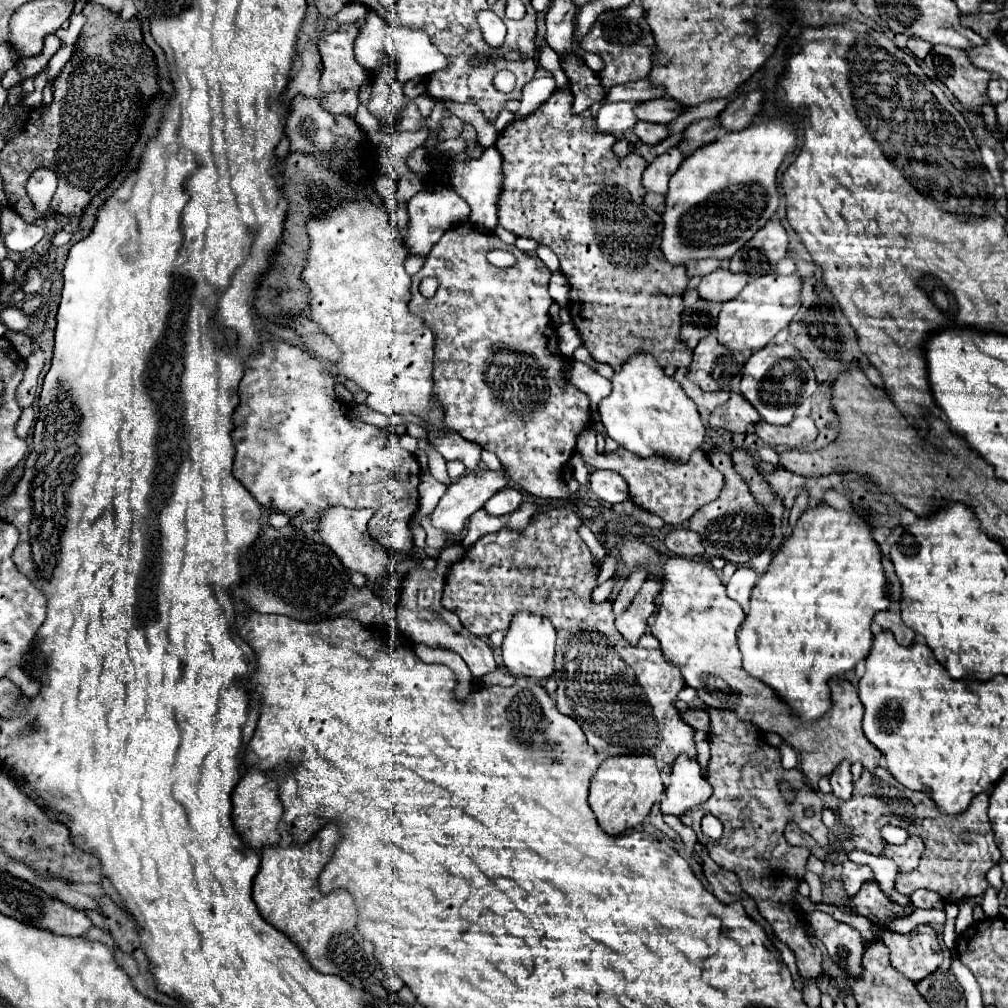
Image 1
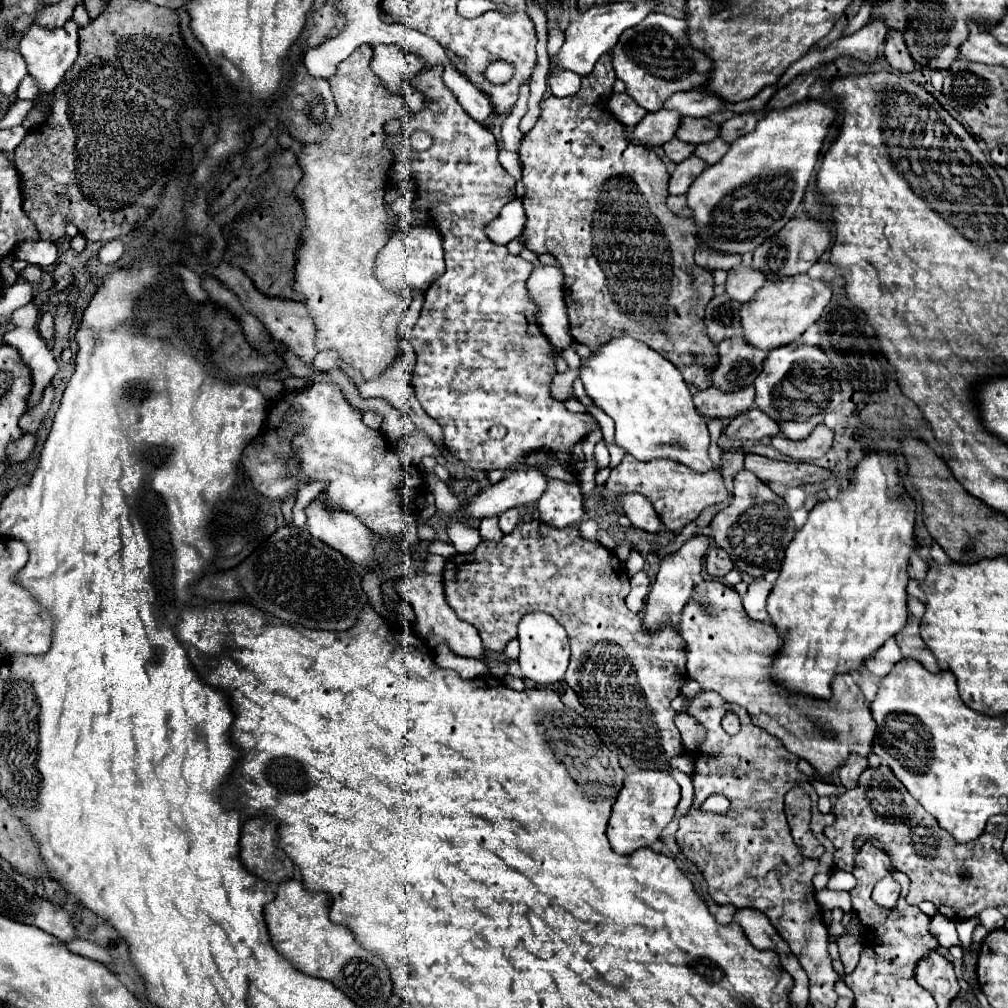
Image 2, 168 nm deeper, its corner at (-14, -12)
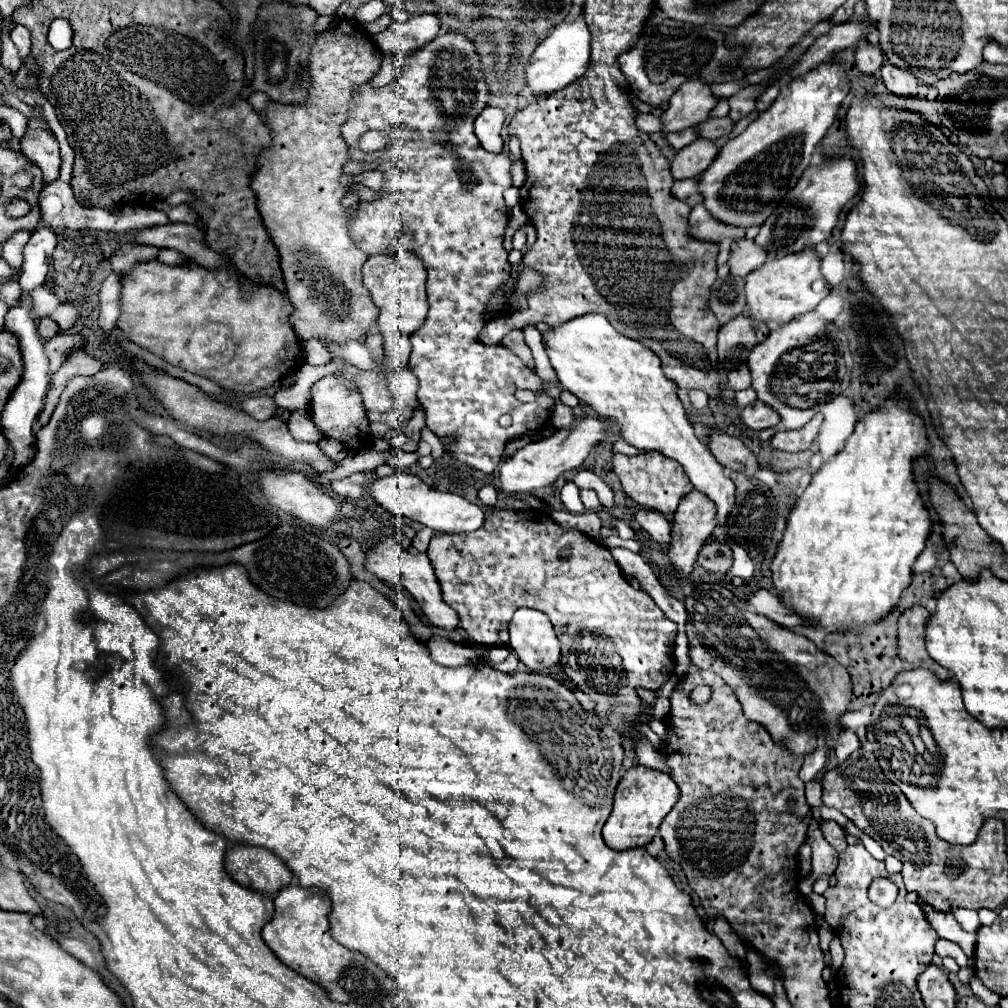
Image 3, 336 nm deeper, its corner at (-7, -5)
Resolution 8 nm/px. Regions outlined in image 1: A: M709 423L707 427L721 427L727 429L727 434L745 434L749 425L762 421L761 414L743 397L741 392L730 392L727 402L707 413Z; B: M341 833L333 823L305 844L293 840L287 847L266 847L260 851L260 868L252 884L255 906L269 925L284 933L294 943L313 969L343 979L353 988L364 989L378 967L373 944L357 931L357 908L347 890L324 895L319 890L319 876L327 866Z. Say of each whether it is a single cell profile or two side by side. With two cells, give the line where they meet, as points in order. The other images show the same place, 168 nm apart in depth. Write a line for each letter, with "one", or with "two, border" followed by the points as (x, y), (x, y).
A: one
B: one

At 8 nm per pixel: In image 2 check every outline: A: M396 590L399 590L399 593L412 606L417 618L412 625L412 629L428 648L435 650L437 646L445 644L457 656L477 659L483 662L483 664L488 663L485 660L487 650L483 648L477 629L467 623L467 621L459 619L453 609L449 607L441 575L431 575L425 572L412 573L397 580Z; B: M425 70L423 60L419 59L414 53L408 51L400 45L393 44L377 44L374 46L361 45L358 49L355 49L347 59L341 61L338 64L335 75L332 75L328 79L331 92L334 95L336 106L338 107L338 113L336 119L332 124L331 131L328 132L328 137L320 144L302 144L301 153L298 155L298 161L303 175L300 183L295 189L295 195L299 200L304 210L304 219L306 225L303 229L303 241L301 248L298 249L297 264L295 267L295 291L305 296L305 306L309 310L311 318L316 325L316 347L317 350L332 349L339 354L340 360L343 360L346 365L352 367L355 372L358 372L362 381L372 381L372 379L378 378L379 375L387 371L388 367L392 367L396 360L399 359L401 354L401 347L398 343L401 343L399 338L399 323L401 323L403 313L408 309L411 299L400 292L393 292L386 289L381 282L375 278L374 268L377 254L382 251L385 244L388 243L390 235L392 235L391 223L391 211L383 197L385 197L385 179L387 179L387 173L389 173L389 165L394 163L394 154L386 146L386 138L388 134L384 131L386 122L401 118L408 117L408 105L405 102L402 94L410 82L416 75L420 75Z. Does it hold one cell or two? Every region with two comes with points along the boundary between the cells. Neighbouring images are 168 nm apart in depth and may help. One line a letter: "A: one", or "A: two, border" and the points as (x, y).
A: one
B: two, border (372, 46), (372, 55), (369, 63), (370, 69), (390, 92), (401, 95)

